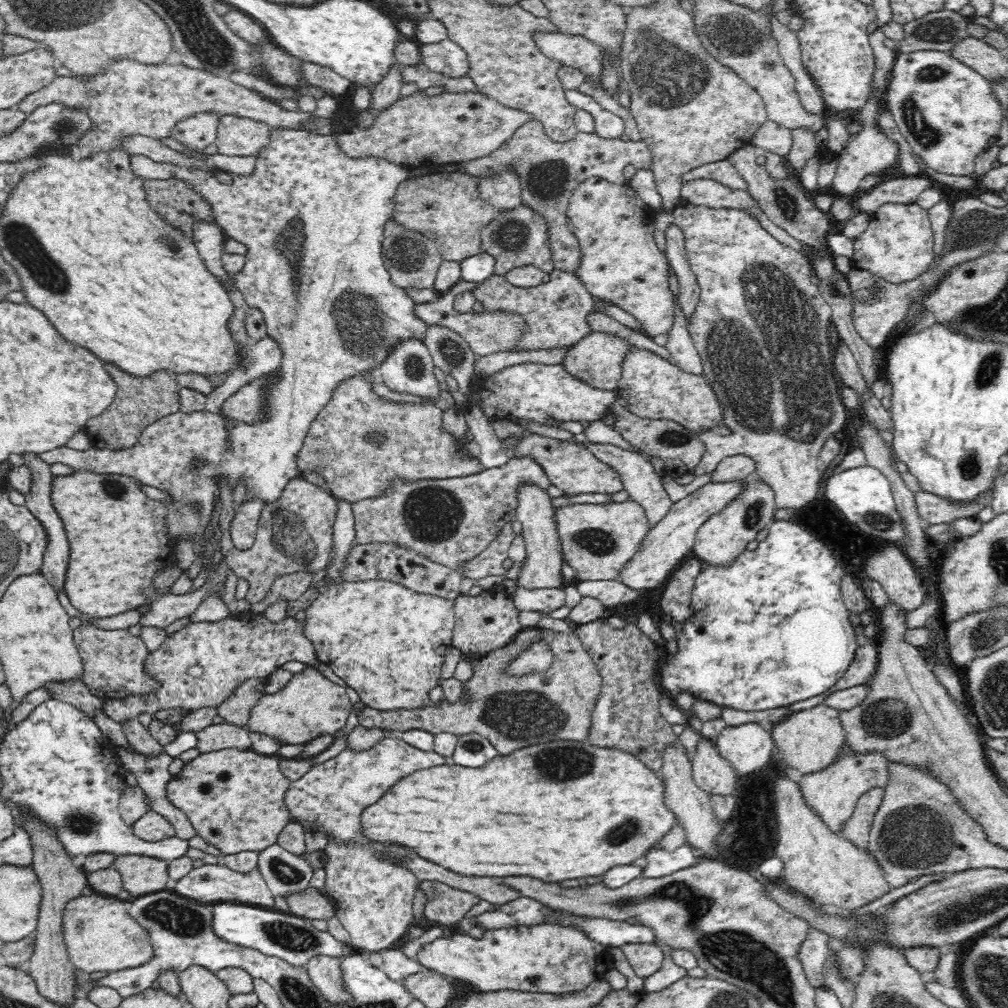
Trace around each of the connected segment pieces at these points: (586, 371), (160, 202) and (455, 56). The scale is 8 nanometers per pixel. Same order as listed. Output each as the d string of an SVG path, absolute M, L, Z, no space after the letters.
M594 331L590 336L586 336L584 340L580 340L578 344L574 344L566 351L561 365L568 374L575 376L592 388L616 391L621 377L622 357L628 349L632 348L634 346L630 346L620 337Z
M146 179L144 191L150 207L160 213L163 220L180 228L190 238L196 220L216 223L209 204L181 180Z
M448 38L432 44L421 43L419 53L421 60L432 71L453 78L460 78L467 74L465 52Z

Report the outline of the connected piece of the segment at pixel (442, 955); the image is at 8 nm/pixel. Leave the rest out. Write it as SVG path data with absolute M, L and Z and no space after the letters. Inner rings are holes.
M543 923L537 926L497 928L488 930L481 940L474 940L466 933L454 933L452 938L438 938L418 952L418 962L425 968L465 984L473 984L481 992L517 990L541 992L552 995L570 994L584 990L590 983L612 967L609 948L590 941L584 933L562 925Z

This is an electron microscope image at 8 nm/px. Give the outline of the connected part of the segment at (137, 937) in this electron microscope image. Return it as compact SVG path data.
M85 892L75 896L74 900L66 904L63 911L63 938L74 967L84 969L86 974L98 971L116 972L143 966L154 958L154 946L151 944L150 937L138 922L130 917L124 903L115 896Z

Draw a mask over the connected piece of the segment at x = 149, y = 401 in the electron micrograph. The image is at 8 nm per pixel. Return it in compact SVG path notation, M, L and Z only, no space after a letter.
M105 362L106 371L116 381L117 393L105 411L93 416L84 429L91 446L100 450L122 450L139 442L144 428L154 421L179 410L179 384L172 373L160 369L146 376L134 375L112 362Z

